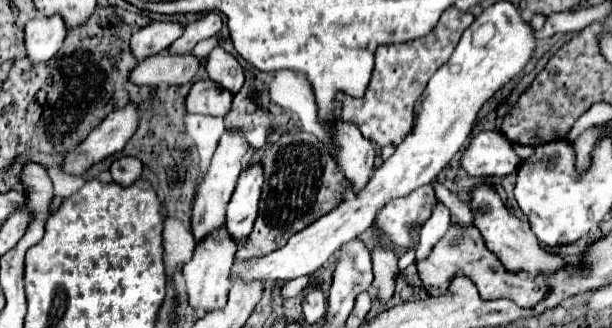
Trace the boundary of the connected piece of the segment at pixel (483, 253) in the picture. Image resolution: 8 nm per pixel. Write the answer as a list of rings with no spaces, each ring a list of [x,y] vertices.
[[[450,225],[448,229],[448,235],[444,239],[440,239],[440,243],[436,243],[436,247],[432,249],[432,255],[428,259],[424,259],[424,263],[418,263],[418,275],[422,279],[422,287],[426,287],[426,291],[430,295],[444,295],[448,293],[448,287],[450,287],[450,281],[458,275],[466,275],[470,277],[476,287],[478,287],[478,293],[482,299],[512,299],[514,303],[518,303],[520,307],[524,309],[532,309],[536,307],[550,291],[548,283],[540,281],[540,279],[530,279],[528,275],[522,275],[522,273],[512,273],[508,269],[504,269],[504,265],[500,263],[500,259],[488,251],[482,235],[478,229],[468,229],[464,231],[462,239],[456,241],[456,237],[460,235],[460,231]]]

